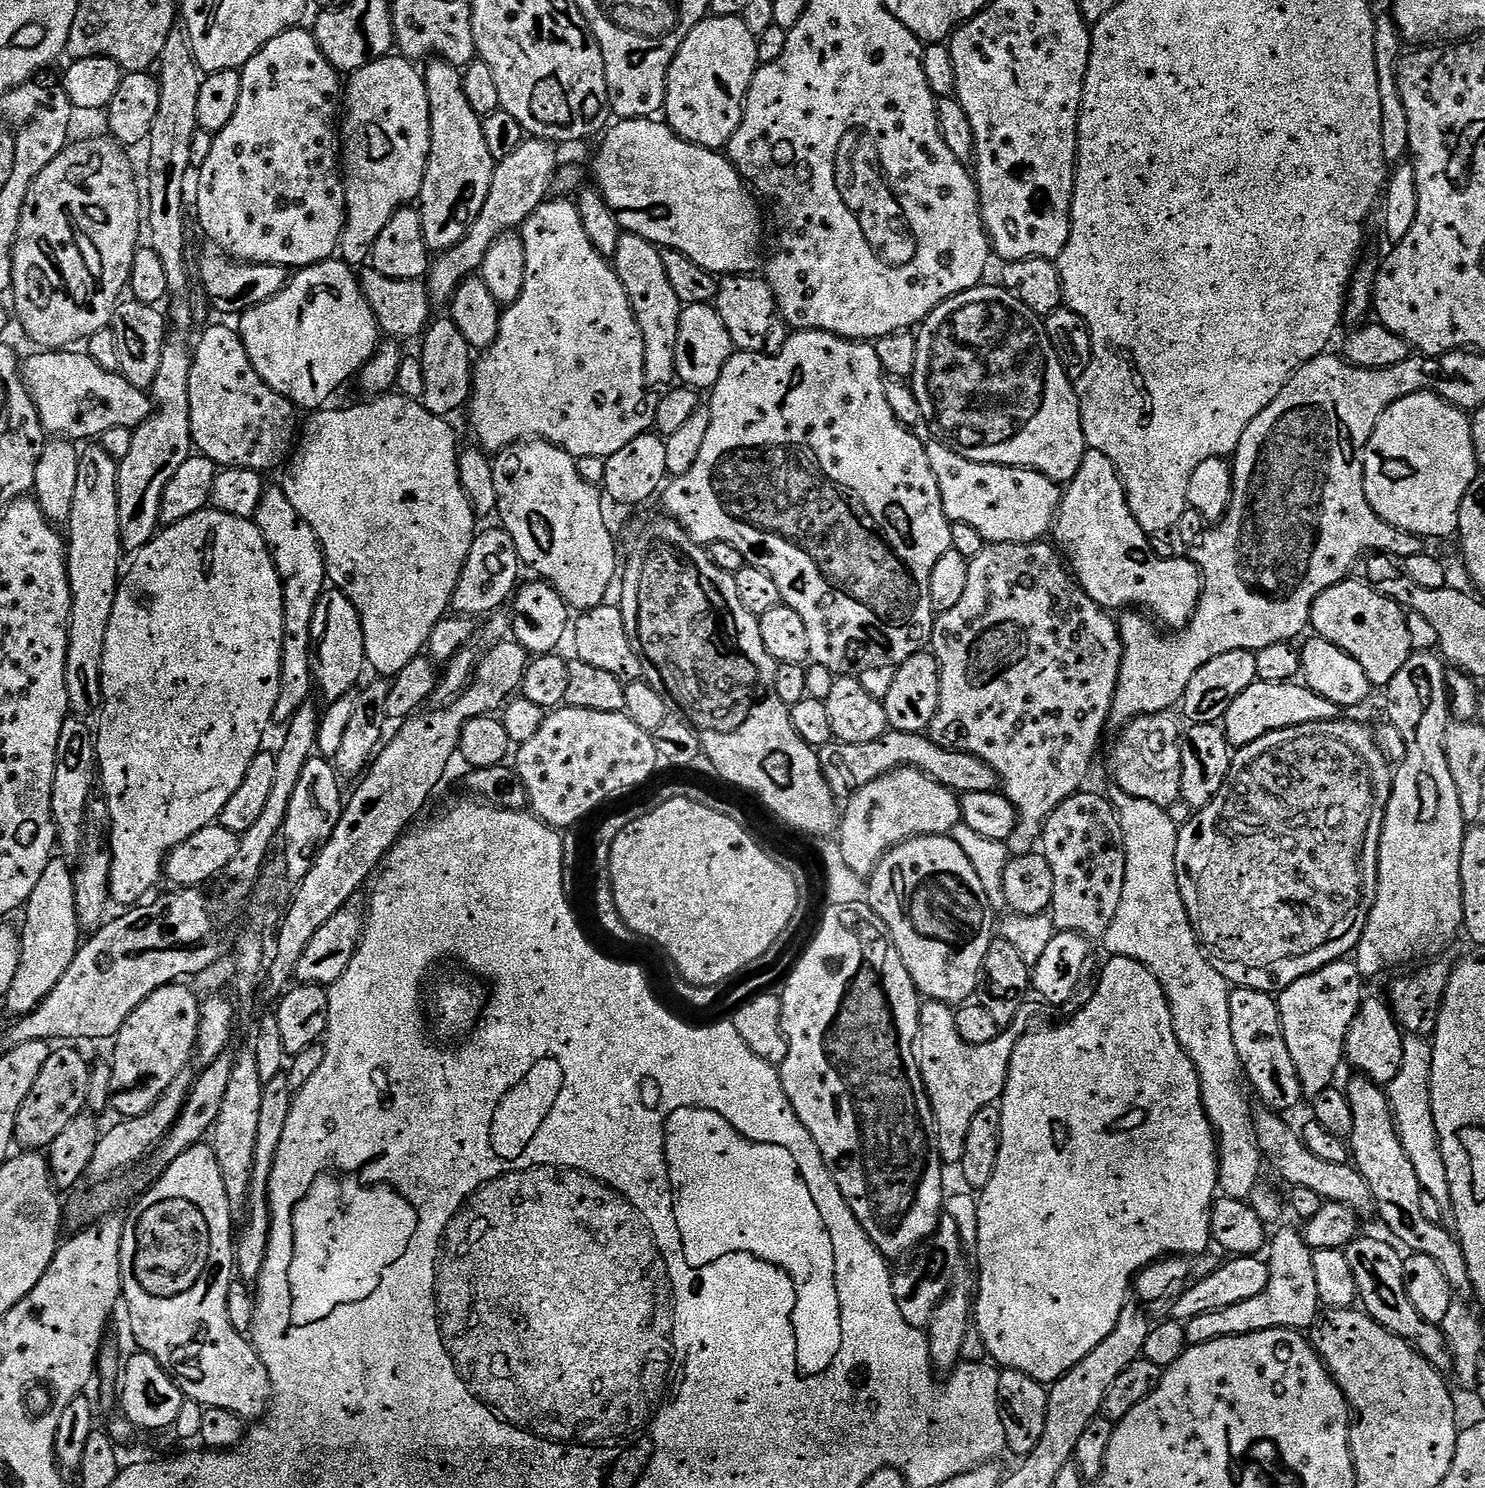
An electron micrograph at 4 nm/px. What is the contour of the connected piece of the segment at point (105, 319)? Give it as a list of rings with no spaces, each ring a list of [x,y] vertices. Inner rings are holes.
[[[107,135],[96,136],[93,140],[80,140],[77,142],[69,143],[67,148],[64,148],[56,157],[54,162],[50,162],[50,166],[46,166],[46,170],[42,170],[42,174],[38,174],[34,178],[34,182],[30,186],[30,190],[26,194],[24,199],[24,205],[22,206],[22,214],[20,215],[20,221],[18,222],[18,234],[16,235],[16,245],[12,247],[12,286],[10,289],[10,296],[13,296],[16,299],[16,312],[14,308],[14,316],[20,319],[20,324],[22,327],[28,331],[28,336],[30,339],[36,343],[36,346],[39,346],[44,350],[68,350],[73,346],[79,345],[76,344],[79,342],[87,341],[89,336],[93,336],[98,330],[109,327],[112,322],[112,315],[116,309],[117,304],[120,303],[122,297],[125,295],[126,289],[128,287],[128,279],[130,278],[130,270],[134,266],[134,254],[138,245],[141,243],[140,240],[140,230],[142,234],[142,188],[136,185],[136,172],[132,169],[132,160],[127,156],[125,149],[121,145],[117,144],[115,140],[109,138]]]

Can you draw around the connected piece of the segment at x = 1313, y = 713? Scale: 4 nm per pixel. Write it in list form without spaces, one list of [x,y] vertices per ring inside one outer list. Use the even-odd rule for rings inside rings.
[[[1256,681],[1234,698],[1222,721],[1224,736],[1229,747],[1239,750],[1250,742],[1257,741],[1270,732],[1290,726],[1305,725],[1306,722],[1334,720],[1341,715],[1342,708],[1322,694],[1303,683],[1288,681],[1286,683],[1262,683]]]

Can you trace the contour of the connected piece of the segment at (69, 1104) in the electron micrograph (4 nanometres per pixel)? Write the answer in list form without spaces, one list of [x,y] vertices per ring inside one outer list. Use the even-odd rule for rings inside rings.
[[[76,1046],[53,1047],[50,1058],[46,1058],[42,1071],[30,1086],[30,1094],[22,1102],[16,1119],[15,1143],[24,1150],[46,1150],[74,1122],[74,1118],[85,1115],[87,1091],[90,1087],[92,1064]],[[64,1047],[64,1048],[60,1048]]]

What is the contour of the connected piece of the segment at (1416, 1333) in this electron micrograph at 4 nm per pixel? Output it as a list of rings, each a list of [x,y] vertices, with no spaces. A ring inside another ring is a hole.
[[[1357,1235],[1356,1239],[1351,1240],[1347,1248],[1343,1249],[1346,1262],[1350,1262],[1350,1271],[1354,1274],[1356,1294],[1363,1311],[1398,1338],[1408,1341],[1439,1372],[1447,1373],[1452,1367],[1452,1355],[1446,1346],[1444,1332],[1439,1324],[1426,1322],[1426,1318],[1422,1318],[1422,1314],[1414,1310],[1414,1302],[1410,1302],[1406,1294],[1404,1262],[1401,1253],[1396,1253],[1397,1249],[1387,1239],[1386,1241],[1375,1240],[1372,1236],[1364,1235]]]

